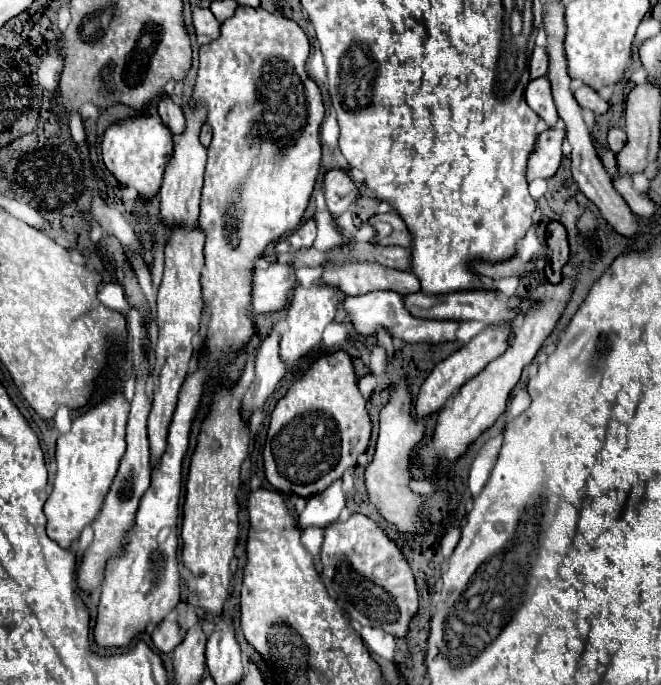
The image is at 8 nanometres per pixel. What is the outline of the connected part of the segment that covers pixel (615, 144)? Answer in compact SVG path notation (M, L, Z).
M611 128L611 130L609 130L607 144L609 144L609 148L611 148L615 154L625 146L625 142L627 142L627 136L625 136L625 132L623 132L621 128Z

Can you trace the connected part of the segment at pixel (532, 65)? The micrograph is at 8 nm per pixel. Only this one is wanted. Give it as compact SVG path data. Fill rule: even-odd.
M535 48L531 62L529 62L529 72L531 72L531 80L541 78L547 74L547 56L545 56L545 48Z

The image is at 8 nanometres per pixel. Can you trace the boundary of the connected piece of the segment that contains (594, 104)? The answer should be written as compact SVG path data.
M589 86L577 88L577 90L575 90L575 100L581 104L581 108L591 110L593 114L605 114L607 108L609 108L607 100L603 100L603 98L601 98L593 88L589 88Z

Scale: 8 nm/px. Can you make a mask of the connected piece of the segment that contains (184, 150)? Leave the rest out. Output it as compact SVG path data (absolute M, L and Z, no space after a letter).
M189 98L183 108L185 114L185 130L175 136L173 140L173 154L169 156L169 164L165 166L163 184L159 190L161 196L161 216L167 222L167 228L173 228L175 224L185 222L187 226L193 226L199 218L199 200L201 200L201 184L203 184L203 170L207 160L207 150L199 142L199 130L205 122L205 104Z

